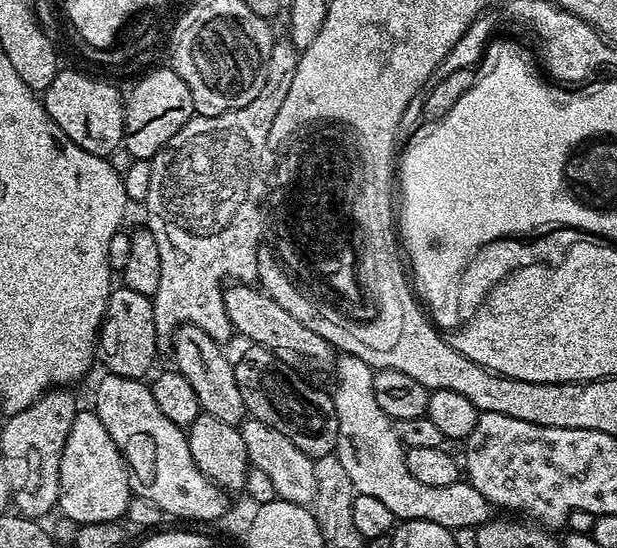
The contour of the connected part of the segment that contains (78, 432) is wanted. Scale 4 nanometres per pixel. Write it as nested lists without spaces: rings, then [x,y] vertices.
[[[78,409],[67,432],[67,444],[63,444],[59,464],[57,506],[62,510],[61,514],[76,524],[116,522],[126,517],[130,499],[129,471],[115,440],[111,440],[96,412]]]

